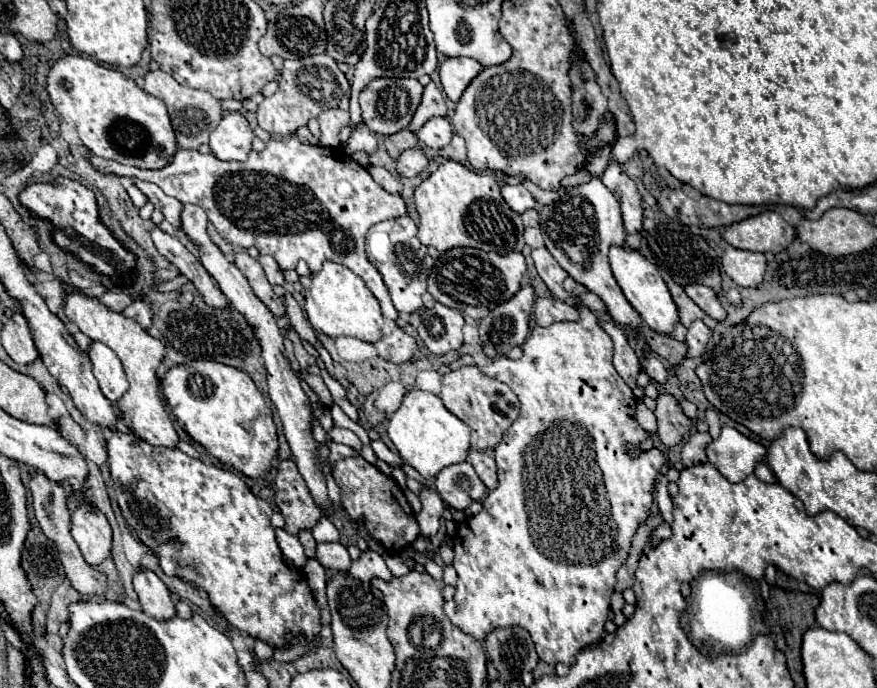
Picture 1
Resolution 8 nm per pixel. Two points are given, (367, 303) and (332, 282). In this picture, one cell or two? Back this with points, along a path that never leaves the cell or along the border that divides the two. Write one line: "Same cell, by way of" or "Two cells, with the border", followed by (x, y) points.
Same cell, by way of (349, 293)

